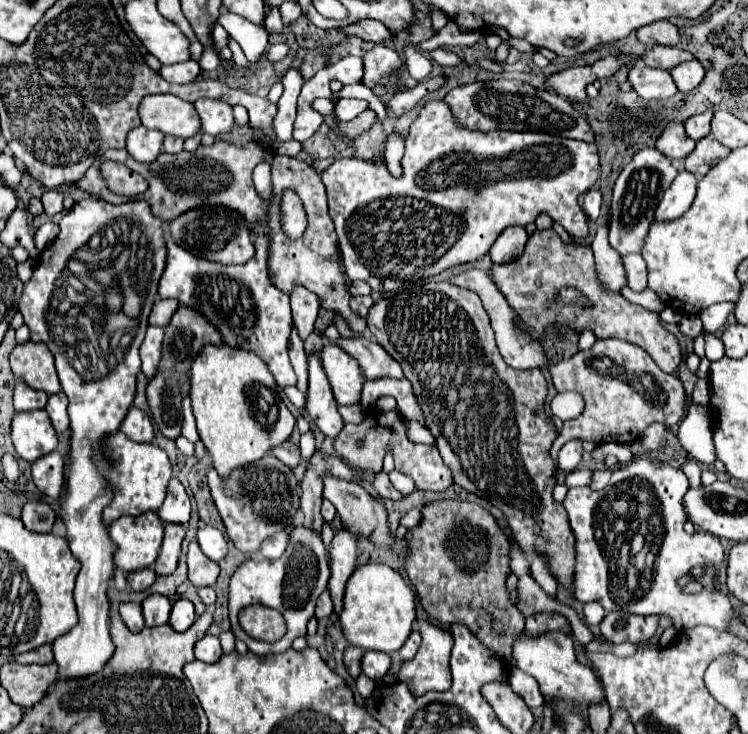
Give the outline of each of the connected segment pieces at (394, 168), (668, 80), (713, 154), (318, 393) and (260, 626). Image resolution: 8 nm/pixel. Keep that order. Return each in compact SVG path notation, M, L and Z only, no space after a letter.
M391 133L387 137L387 145L385 145L385 159L387 159L387 167L389 171L399 177L401 175L401 157L403 157L403 147L405 147L405 137L401 133Z
M635 63L629 71L629 81L643 99L669 99L677 93L675 81L669 71L651 69L645 63Z
M711 135L697 141L695 151L685 159L685 169L695 175L707 175L707 171L717 165L721 159L725 159L731 153L731 149L723 147L719 141L715 141Z
M307 353L309 359L309 391L307 391L307 411L311 423L327 437L337 437L343 429L341 415L331 391L331 383L323 371L319 353Z
M247 605L239 613L241 627L263 641L279 641L285 635L285 619L275 609L263 605Z

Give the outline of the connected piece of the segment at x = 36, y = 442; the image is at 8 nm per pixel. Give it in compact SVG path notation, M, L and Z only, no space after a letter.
M37 409L31 413L15 413L11 421L11 439L19 457L29 463L55 451L59 445L57 433L51 427L45 409Z

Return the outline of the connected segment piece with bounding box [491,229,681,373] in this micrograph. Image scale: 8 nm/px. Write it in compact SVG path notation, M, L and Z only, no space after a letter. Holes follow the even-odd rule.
M555 229L535 231L527 241L521 259L515 259L513 263L507 265L493 265L491 275L495 277L497 289L507 297L509 305L517 311L521 329L529 333L533 340L539 341L543 338L550 331L550 327L553 329L573 327L577 331L591 329L595 331L597 339L617 337L643 347L663 371L677 373L681 361L681 349L677 339L661 325L657 313L629 303L621 293L601 289L591 247L561 243L561 237L555 233ZM563 287L577 289L591 303L591 307L583 309L581 305L559 303L557 295Z

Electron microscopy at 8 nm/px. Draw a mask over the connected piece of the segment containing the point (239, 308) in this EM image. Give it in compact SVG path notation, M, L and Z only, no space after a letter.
M259 221L251 232L256 253L245 265L223 265L209 259L199 259L179 247L177 243L167 243L167 267L159 281L161 299L177 299L181 305L197 307L201 315L207 315L215 329L219 329L223 345L235 349L255 351L265 359L271 375L279 387L295 385L295 373L288 355L289 335L291 335L291 307L289 295L279 291L269 277L269 227Z

